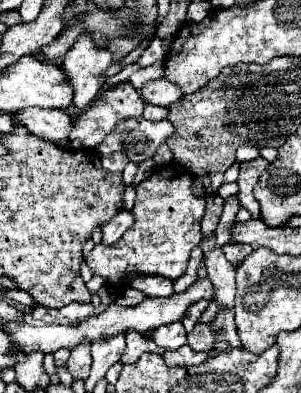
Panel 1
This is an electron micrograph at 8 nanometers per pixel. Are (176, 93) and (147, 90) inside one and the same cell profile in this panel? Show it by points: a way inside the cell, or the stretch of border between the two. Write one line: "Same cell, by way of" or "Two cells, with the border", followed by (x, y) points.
Same cell, by way of (159, 88)

